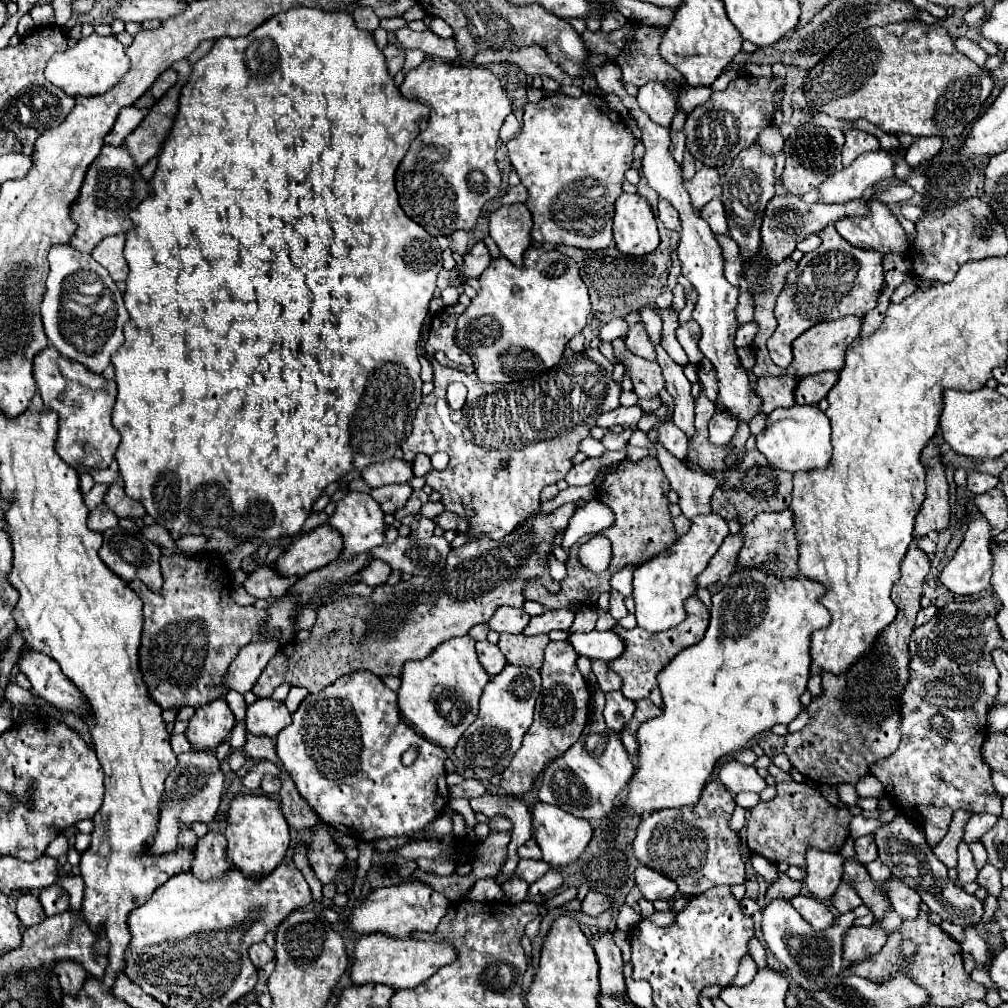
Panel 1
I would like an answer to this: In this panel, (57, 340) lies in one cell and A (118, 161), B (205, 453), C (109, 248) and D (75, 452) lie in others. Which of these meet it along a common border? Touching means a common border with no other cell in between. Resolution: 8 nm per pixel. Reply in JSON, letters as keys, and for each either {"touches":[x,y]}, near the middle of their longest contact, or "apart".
{"A":{"touches":[78,249]},"B":{"touches":[123,328]},"C":{"touches":[103,266]},"D":{"touches":[74,360]}}

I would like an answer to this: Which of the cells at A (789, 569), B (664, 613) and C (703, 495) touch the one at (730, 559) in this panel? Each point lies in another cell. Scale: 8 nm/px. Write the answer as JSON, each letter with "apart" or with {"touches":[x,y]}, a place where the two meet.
{"A":{"touches":[741,548]},"B":{"touches":[709,560]},"C":"apart"}

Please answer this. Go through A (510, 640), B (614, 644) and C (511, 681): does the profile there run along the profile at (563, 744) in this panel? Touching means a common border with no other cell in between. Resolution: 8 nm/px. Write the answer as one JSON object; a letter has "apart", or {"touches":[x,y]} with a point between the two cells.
{"A":{"touches":[543,654]},"B":{"touches":[573,648]},"C":{"touches":[531,722]}}

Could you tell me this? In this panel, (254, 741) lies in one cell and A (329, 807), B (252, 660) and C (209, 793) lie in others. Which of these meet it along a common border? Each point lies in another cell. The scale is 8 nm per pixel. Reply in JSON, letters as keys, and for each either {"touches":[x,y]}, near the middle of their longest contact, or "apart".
{"A":{"touches":[276,753]},"B":"apart","C":"apart"}

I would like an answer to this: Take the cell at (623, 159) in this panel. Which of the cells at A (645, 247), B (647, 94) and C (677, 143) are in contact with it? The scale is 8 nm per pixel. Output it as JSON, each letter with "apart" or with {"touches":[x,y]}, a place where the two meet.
{"A":{"touches":[612,218]},"B":"apart","C":"apart"}

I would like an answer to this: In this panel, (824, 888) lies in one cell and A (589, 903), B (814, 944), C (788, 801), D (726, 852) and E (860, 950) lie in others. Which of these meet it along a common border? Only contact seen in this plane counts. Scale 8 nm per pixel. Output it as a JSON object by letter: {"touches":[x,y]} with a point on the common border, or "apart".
{"A":"apart","B":"apart","C":{"touches":[816,848]},"D":"apart","E":"apart"}

